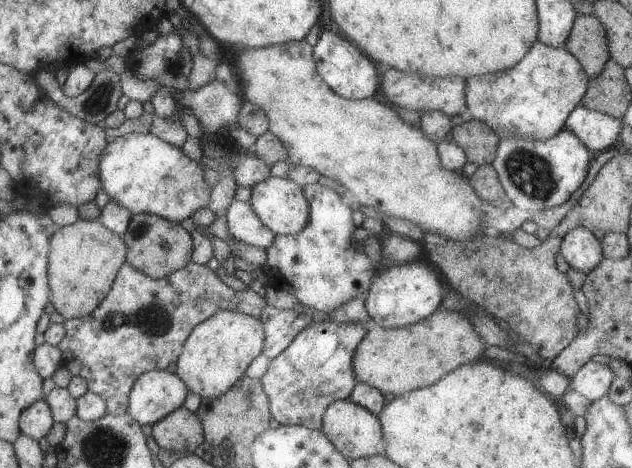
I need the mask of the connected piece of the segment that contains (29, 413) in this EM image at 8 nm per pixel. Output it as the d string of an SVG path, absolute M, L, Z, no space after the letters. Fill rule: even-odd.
M40 399L22 411L19 418L19 429L22 435L39 441L50 432L54 421L49 404Z

